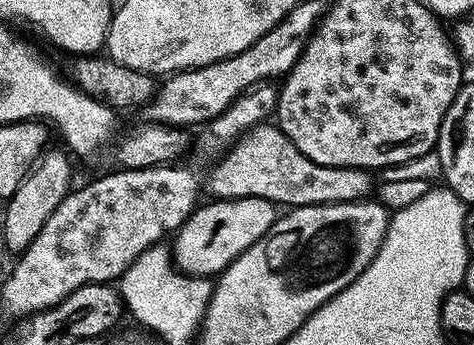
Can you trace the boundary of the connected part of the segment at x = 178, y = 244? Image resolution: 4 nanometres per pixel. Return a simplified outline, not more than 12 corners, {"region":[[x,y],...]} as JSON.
{"region":[[220,199],[178,231],[179,271],[214,277],[276,218],[268,199]]}

